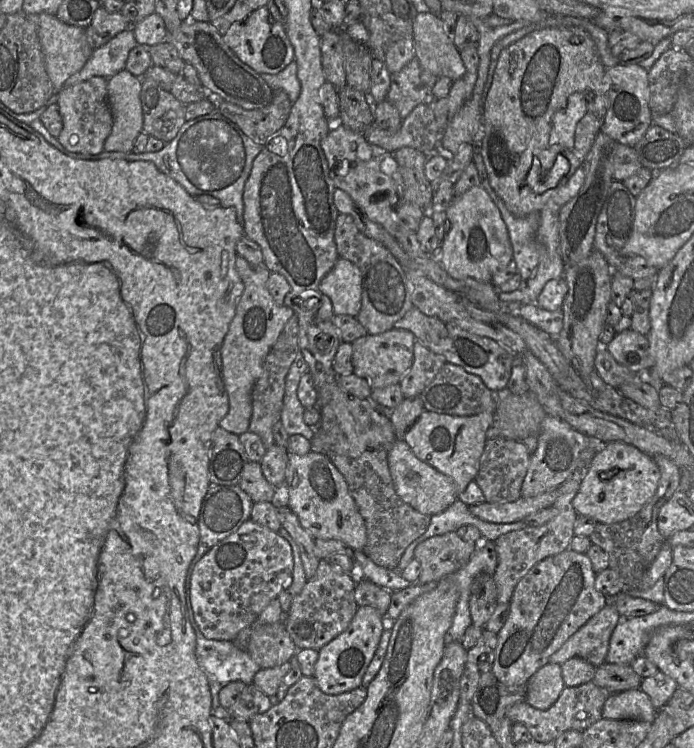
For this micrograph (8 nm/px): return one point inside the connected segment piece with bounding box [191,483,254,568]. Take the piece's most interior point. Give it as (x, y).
(224, 508)

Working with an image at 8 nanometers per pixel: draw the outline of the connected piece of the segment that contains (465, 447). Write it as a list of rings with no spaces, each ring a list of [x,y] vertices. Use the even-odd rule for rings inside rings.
[[[424,410],[416,423],[405,433],[404,441],[417,458],[453,480],[458,496],[475,480],[487,441],[486,431],[493,420],[494,413],[491,412],[454,416]]]

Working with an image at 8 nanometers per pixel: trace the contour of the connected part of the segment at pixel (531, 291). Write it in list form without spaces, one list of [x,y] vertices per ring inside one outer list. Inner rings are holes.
[[[472,142],[471,144],[473,146],[471,161],[477,169],[480,179],[480,186],[483,187],[489,194],[506,224],[509,240],[513,249],[513,262],[516,264],[517,273],[521,277],[520,285],[516,290],[512,292],[498,291],[499,299],[503,302],[519,302],[521,304],[536,303],[539,294],[549,280],[563,277],[565,264],[560,254],[560,242],[557,252],[548,252],[547,248],[536,238],[536,231],[540,221],[539,212],[531,213],[525,217],[519,217],[507,209],[502,199],[498,197],[490,186],[488,175],[480,153],[481,142]]]

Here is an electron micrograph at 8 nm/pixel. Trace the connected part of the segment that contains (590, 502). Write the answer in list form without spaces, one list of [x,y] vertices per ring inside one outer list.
[[[606,443],[591,460],[572,505],[578,516],[591,517],[597,523],[618,523],[634,516],[653,497],[659,478],[653,457],[630,444]]]

